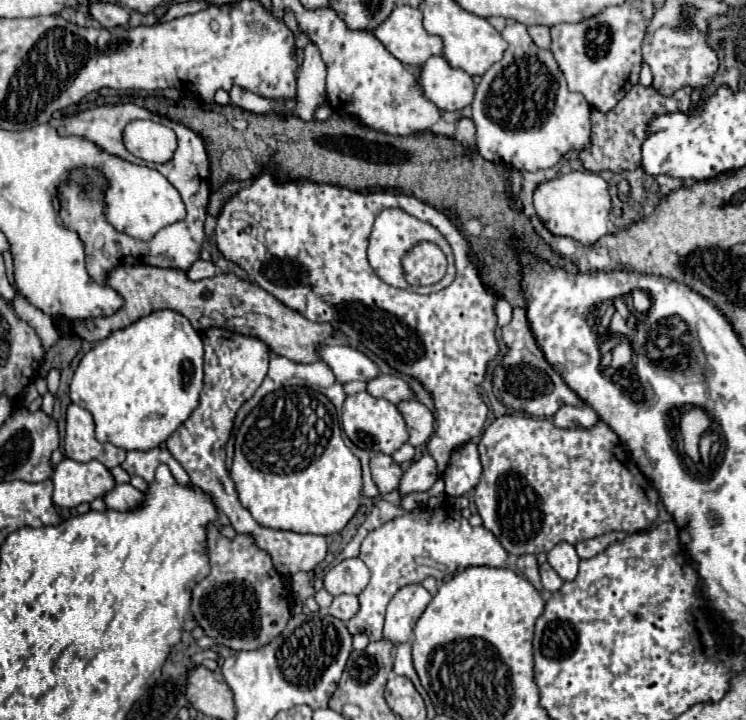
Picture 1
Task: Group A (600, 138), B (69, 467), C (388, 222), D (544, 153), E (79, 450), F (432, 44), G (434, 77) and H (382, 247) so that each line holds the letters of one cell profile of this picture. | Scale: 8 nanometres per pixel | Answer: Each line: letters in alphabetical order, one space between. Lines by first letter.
A
B
C H
D
E
F
G

